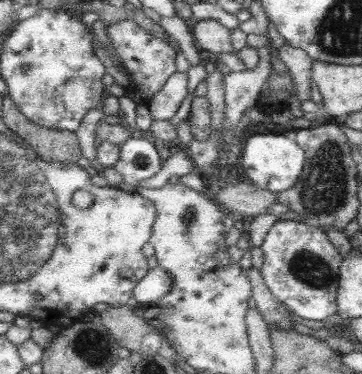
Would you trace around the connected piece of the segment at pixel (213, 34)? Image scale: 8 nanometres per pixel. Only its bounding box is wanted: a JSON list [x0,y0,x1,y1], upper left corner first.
[193,20,236,58]

